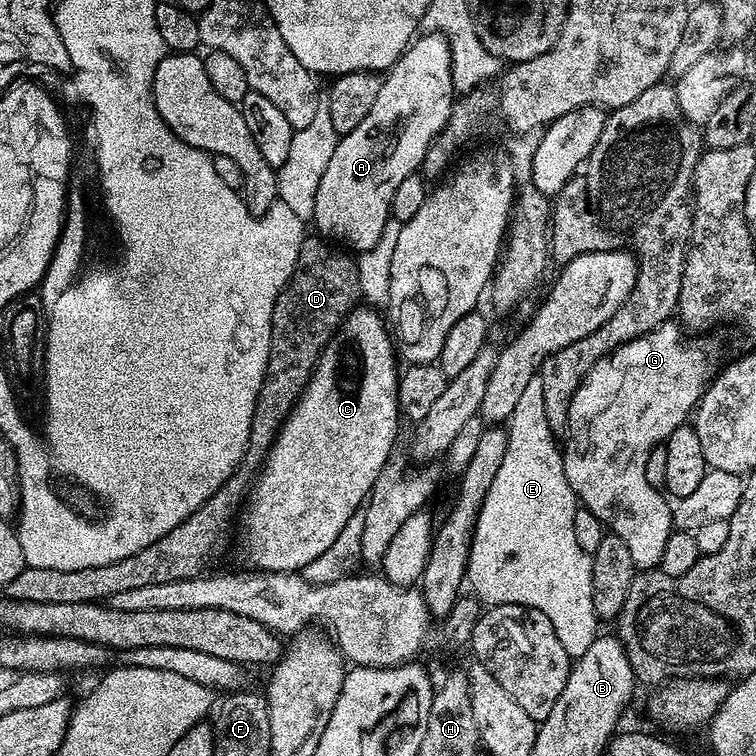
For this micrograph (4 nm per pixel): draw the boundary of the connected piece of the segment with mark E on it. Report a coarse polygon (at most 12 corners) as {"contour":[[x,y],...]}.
{"contour":[[542,378],[506,421],[472,535],[481,605],[542,610],[569,658],[598,635]]}

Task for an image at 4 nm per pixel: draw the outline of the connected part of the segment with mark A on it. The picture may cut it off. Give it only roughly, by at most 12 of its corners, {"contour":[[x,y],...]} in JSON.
{"contour":[[413,39],[339,137],[311,219],[371,250],[450,118],[451,47]]}

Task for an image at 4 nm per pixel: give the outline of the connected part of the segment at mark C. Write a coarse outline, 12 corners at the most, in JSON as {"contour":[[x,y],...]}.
{"contour":[[357,306],[242,504],[244,556],[299,573],[402,425],[394,337]]}

